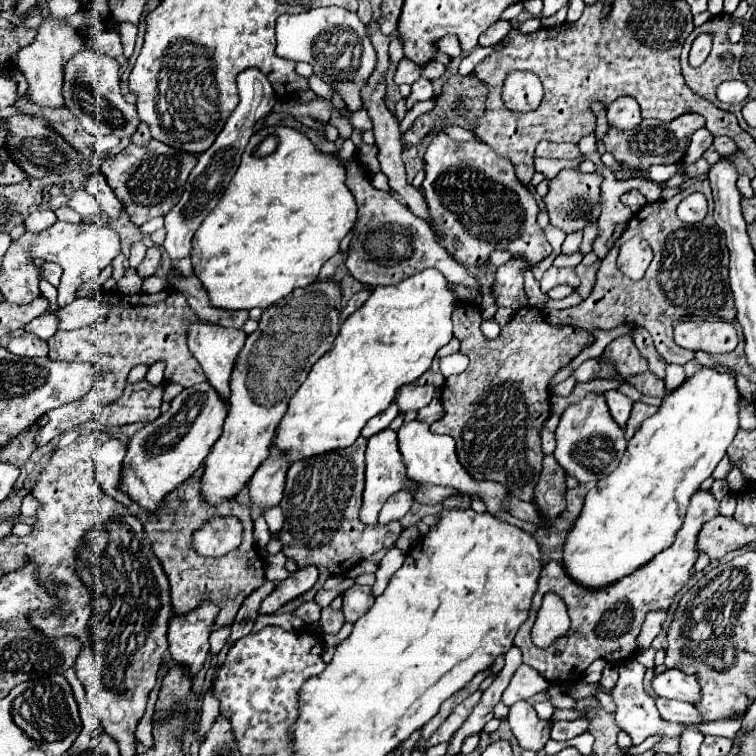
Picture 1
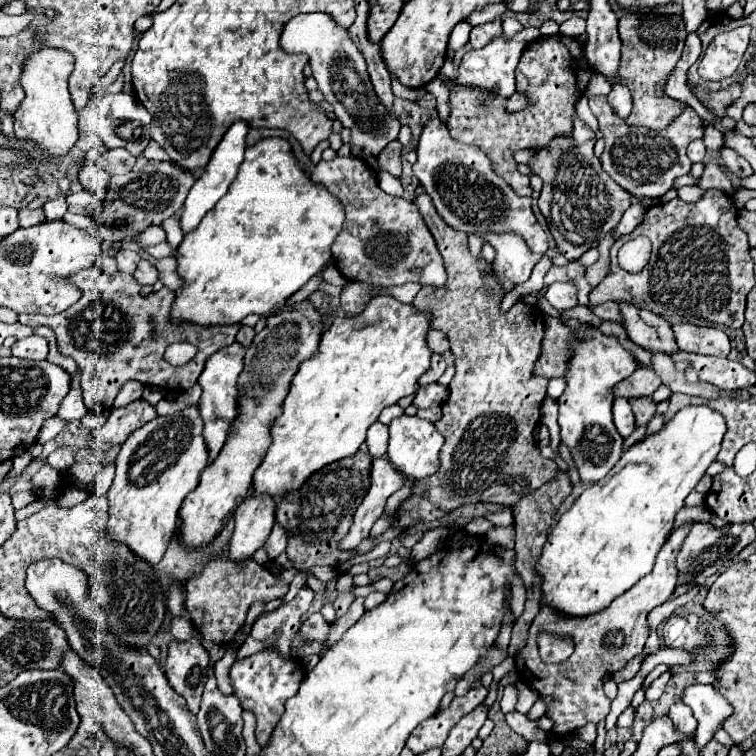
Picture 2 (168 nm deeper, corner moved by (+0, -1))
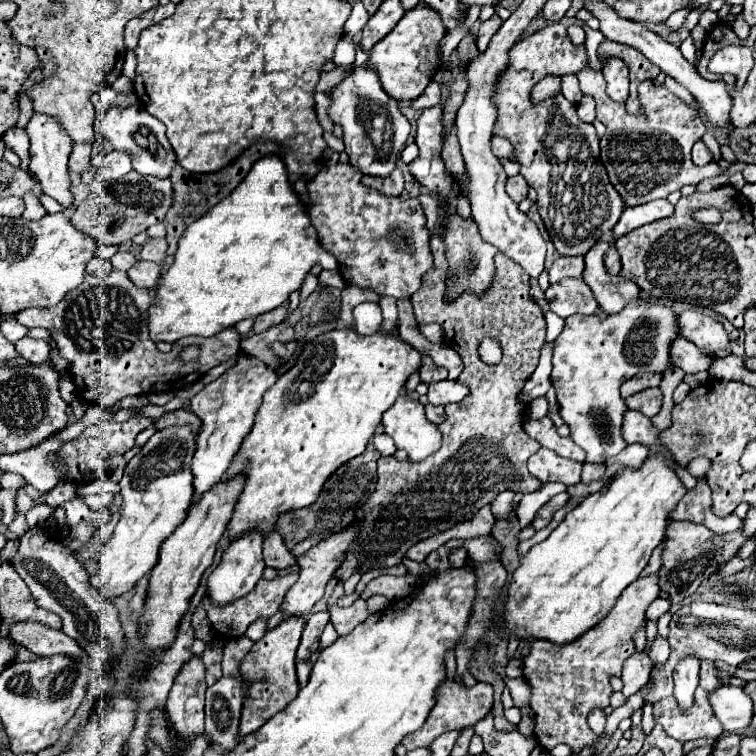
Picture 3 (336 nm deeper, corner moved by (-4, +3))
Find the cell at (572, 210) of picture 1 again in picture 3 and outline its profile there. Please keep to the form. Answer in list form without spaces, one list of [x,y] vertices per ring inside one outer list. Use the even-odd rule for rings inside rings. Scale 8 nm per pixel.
[[[561,22],[547,24],[543,30],[519,40],[509,50],[509,64],[499,76],[493,96],[497,108],[493,134],[507,138],[513,144],[509,160],[521,166],[519,174],[537,192],[541,220],[555,250],[563,256],[585,254],[617,224],[623,212],[623,200],[619,200],[619,194],[609,184],[607,172],[599,160],[599,138],[593,124],[579,120],[575,104],[561,94],[539,104],[531,102],[531,90],[539,80],[545,76],[577,72],[585,62],[585,48],[575,48],[571,44],[567,26]],[[571,180],[577,180],[583,188],[571,188]]]

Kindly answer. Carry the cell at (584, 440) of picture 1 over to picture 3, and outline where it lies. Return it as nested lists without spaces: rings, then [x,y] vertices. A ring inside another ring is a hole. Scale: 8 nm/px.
[[[641,296],[631,300],[617,314],[597,312],[591,316],[575,314],[565,318],[563,332],[553,342],[551,380],[557,390],[559,412],[571,428],[571,438],[587,454],[585,462],[603,462],[627,446],[621,436],[627,406],[619,394],[619,386],[645,366],[651,366],[655,374],[673,368],[671,344],[677,336],[677,314]]]

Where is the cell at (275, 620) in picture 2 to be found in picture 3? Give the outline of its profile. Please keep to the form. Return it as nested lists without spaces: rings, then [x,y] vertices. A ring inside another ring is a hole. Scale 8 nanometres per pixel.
[[[283,620],[275,630],[269,630],[259,642],[253,644],[249,654],[239,662],[239,672],[243,682],[247,682],[243,710],[239,720],[237,736],[247,736],[261,728],[269,716],[281,712],[299,692],[297,676],[295,676],[295,652],[299,646],[299,638],[303,632],[305,620]]]

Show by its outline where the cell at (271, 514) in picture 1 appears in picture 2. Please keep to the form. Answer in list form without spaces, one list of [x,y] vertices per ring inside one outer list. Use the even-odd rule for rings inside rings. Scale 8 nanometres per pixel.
[[[275,524],[273,530],[271,530],[271,536],[267,538],[267,542],[263,546],[269,560],[275,560],[275,556],[279,556],[285,550],[285,546],[287,546],[287,532],[285,532],[283,526]]]

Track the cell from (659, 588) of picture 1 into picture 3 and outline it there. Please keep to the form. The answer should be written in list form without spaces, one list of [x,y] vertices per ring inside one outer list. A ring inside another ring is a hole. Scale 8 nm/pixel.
[[[657,574],[627,586],[617,598],[613,610],[595,628],[585,632],[583,638],[563,648],[547,644],[545,640],[531,642],[531,652],[523,660],[523,678],[531,686],[529,704],[535,714],[535,738],[545,750],[553,750],[557,744],[567,744],[579,754],[583,748],[595,744],[597,734],[587,726],[587,714],[593,708],[609,706],[609,698],[613,694],[609,680],[611,676],[621,676],[623,662],[635,654],[631,636],[635,630],[645,626],[645,608],[661,592],[655,576]]]

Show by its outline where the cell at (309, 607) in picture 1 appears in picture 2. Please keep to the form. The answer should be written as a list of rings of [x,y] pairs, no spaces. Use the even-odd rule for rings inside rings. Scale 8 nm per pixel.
[[[315,612],[315,614],[309,614],[307,620],[301,624],[301,634],[307,638],[307,640],[315,640],[315,642],[325,642],[327,636],[329,636],[329,630],[331,630],[331,624],[325,622],[325,618]]]

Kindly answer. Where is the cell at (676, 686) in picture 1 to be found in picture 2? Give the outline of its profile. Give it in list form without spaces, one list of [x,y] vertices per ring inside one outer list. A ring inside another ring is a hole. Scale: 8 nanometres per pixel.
[[[705,684],[687,686],[681,692],[679,700],[693,710],[693,714],[699,722],[699,726],[695,730],[695,744],[701,750],[713,738],[713,732],[731,714],[731,706],[727,704],[727,700],[723,696],[719,696],[719,692],[715,692],[715,688],[705,686]]]

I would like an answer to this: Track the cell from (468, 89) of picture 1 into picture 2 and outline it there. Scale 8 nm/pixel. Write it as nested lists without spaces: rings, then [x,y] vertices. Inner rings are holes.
[[[393,140],[379,154],[379,168],[381,170],[387,170],[395,178],[399,178],[401,176],[401,158],[403,158],[403,144],[399,140]]]

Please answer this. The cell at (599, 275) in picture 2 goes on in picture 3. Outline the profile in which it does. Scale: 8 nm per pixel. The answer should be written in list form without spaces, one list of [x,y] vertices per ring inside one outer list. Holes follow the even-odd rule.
[[[611,246],[605,252],[605,266],[607,266],[607,272],[611,272],[611,274],[619,274],[621,272],[621,260],[619,260],[619,252],[617,252],[615,246]]]

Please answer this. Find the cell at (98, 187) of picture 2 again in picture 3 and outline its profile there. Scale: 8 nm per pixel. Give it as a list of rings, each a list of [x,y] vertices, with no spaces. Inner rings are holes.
[[[73,144],[69,154],[69,170],[83,174],[91,168],[91,144]]]

